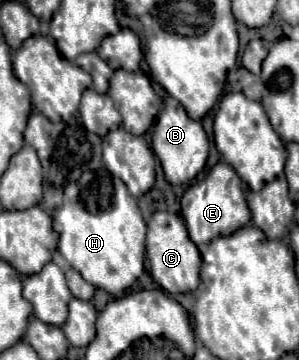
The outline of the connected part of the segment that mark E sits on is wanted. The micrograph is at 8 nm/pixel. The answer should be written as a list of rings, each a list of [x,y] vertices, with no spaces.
[[[225,162],[215,164],[202,179],[187,188],[181,198],[181,214],[185,218],[189,237],[195,244],[207,244],[217,236],[227,236],[237,228],[247,226],[251,220],[251,214],[241,190],[241,180],[237,172]]]

